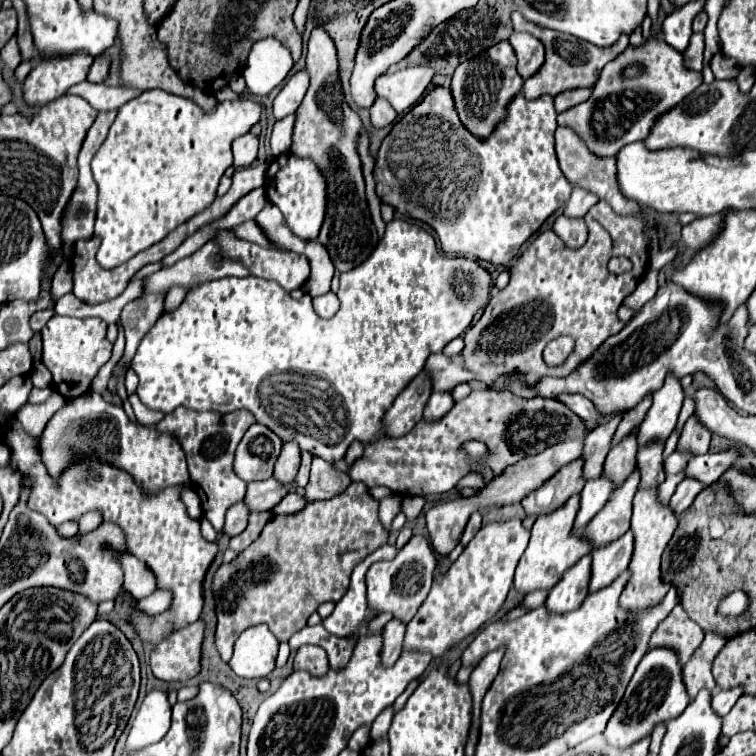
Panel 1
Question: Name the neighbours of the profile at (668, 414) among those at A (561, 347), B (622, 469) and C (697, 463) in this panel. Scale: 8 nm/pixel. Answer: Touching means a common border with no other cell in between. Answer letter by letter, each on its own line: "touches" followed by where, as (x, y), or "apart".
A: apart
B: touches (637, 436)
C: apart

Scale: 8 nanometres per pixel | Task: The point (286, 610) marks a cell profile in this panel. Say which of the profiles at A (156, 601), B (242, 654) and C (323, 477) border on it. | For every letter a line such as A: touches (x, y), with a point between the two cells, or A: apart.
A: apart
B: touches (250, 627)
C: touches (333, 496)

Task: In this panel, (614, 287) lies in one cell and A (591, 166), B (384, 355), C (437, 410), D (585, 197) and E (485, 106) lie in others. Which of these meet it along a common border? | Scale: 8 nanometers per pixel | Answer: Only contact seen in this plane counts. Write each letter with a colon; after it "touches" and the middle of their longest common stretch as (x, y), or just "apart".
A: touches (616, 211)
B: touches (429, 356)
C: touches (441, 390)
D: touches (591, 207)
E: apart

